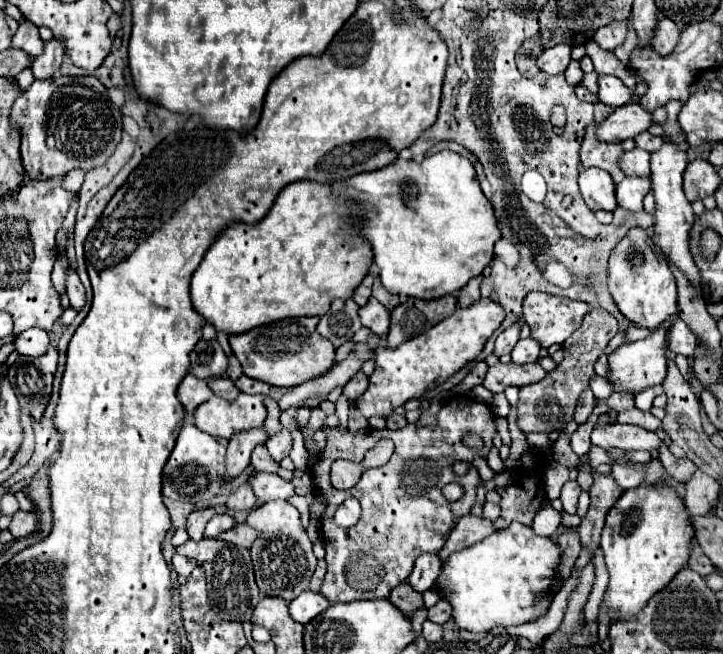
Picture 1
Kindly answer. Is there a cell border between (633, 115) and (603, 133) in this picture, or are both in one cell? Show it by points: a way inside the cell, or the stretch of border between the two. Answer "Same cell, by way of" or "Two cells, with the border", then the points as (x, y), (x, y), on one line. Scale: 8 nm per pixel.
Same cell, by way of (622, 129)

